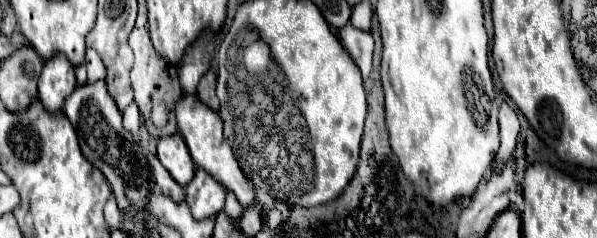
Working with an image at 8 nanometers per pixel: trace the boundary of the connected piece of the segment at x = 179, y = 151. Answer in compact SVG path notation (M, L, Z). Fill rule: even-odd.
M173 134L173 136L165 136L159 140L157 146L157 156L161 160L161 164L169 170L169 174L181 184L187 186L195 174L195 164L189 156L187 144L183 142L181 134Z

